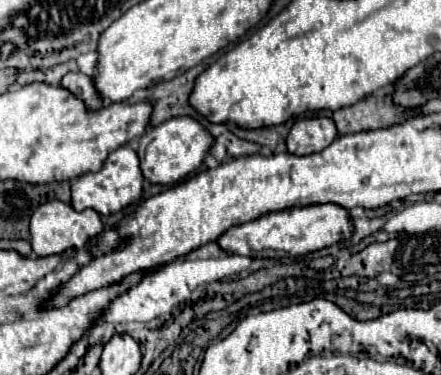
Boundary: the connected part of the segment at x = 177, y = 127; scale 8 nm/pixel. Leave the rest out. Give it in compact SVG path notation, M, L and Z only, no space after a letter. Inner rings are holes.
M173 117L171 121L163 121L163 125L149 127L139 139L139 159L141 171L145 179L159 185L175 185L193 173L205 159L213 145L211 133L193 117Z

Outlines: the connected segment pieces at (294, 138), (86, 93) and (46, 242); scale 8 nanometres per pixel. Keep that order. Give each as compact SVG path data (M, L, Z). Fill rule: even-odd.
M305 117L293 123L287 135L287 151L293 155L309 155L323 151L337 137L333 119L329 117Z
M67 73L63 79L61 79L61 85L65 89L69 89L73 95L81 97L89 109L99 109L103 99L99 97L99 91L95 89L95 81L93 77L89 75L83 75L83 73Z
M57 199L39 205L31 215L31 247L39 257L57 255L67 249L81 249L89 241L93 241L101 231L103 231L103 223L97 211L93 209L75 211L69 203Z

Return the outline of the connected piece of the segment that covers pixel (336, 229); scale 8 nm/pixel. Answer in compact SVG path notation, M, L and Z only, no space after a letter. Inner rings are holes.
M305 205L295 209L271 211L255 221L247 221L243 225L235 225L219 237L221 249L247 257L265 257L265 259L281 259L281 257L297 257L305 253L319 251L333 243L351 239L353 221L347 209L341 205Z

